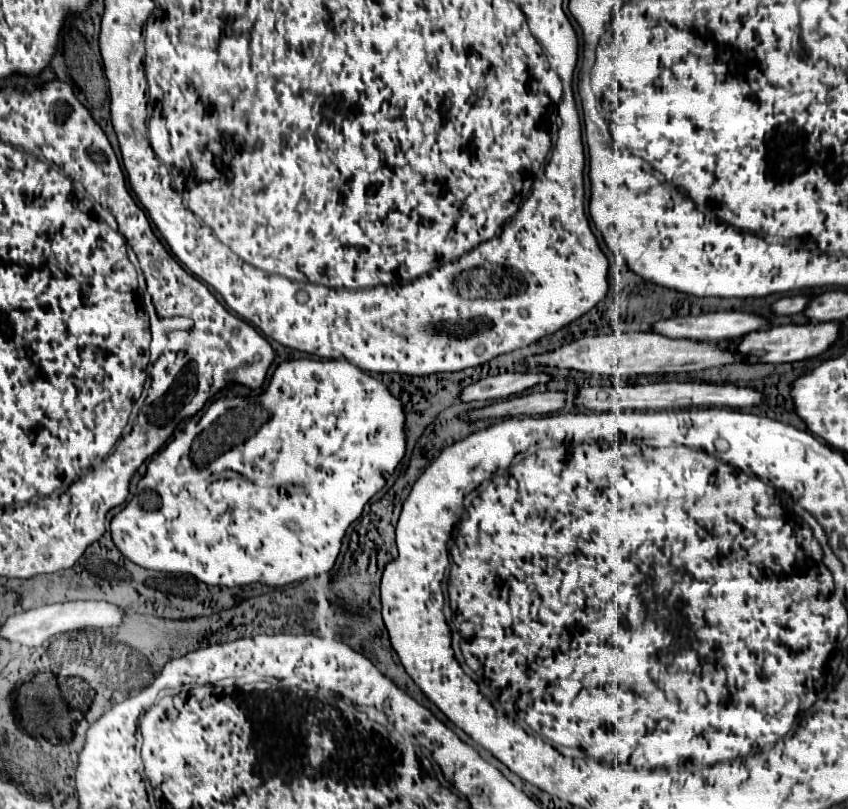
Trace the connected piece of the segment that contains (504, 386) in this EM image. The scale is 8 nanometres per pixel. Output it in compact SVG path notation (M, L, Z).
M499 373L493 377L479 379L465 387L459 395L461 403L467 401L487 401L487 399L507 399L513 397L537 383L549 381L551 377L545 373Z

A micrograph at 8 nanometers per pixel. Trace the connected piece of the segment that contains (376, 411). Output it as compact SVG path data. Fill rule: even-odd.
M345 359L285 361L275 369L273 379L263 393L255 397L223 397L219 401L213 401L207 409L203 409L199 423L189 423L171 443L165 445L165 449L157 453L157 457L153 457L153 461L147 465L147 473L143 481L139 481L137 485L137 491L131 493L129 505L125 505L111 521L113 541L127 559L131 559L133 563L145 569L189 573L207 585L237 587L237 585L251 585L257 581L271 587L281 587L287 583L295 583L307 577L327 573L335 565L347 527L361 517L365 503L385 485L385 477L391 475L399 465L399 461L403 459L405 455L403 425L405 425L405 413L401 409L401 401L397 401L381 381L365 375L349 361ZM193 443L199 443L199 457L207 457L203 459L205 463L201 465L193 465L193 459L195 463L199 463L197 445Z

